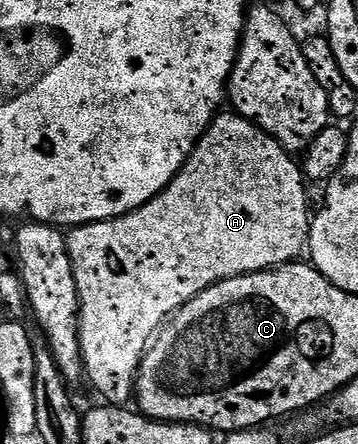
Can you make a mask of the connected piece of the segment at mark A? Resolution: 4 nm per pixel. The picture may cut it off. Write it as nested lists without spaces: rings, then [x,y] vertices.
[[[220,113],[209,125],[209,129],[199,138],[195,152],[187,158],[187,164],[177,173],[174,181],[165,188],[153,201],[149,201],[143,207],[130,211],[109,221],[90,223],[84,227],[70,228],[67,235],[67,248],[69,257],[73,261],[73,273],[77,277],[77,289],[79,290],[79,336],[83,349],[83,368],[85,379],[92,383],[106,402],[111,405],[127,405],[132,402],[135,393],[135,382],[139,380],[139,364],[143,362],[143,356],[147,354],[156,335],[172,317],[178,315],[180,309],[193,297],[197,297],[205,289],[217,285],[226,279],[252,275],[258,271],[270,271],[273,267],[283,267],[287,263],[294,263],[304,254],[311,237],[311,221],[313,211],[307,208],[308,184],[301,170],[300,164],[293,160],[292,152],[282,147],[267,131],[262,131],[256,123],[251,123],[244,115],[234,113]]]

